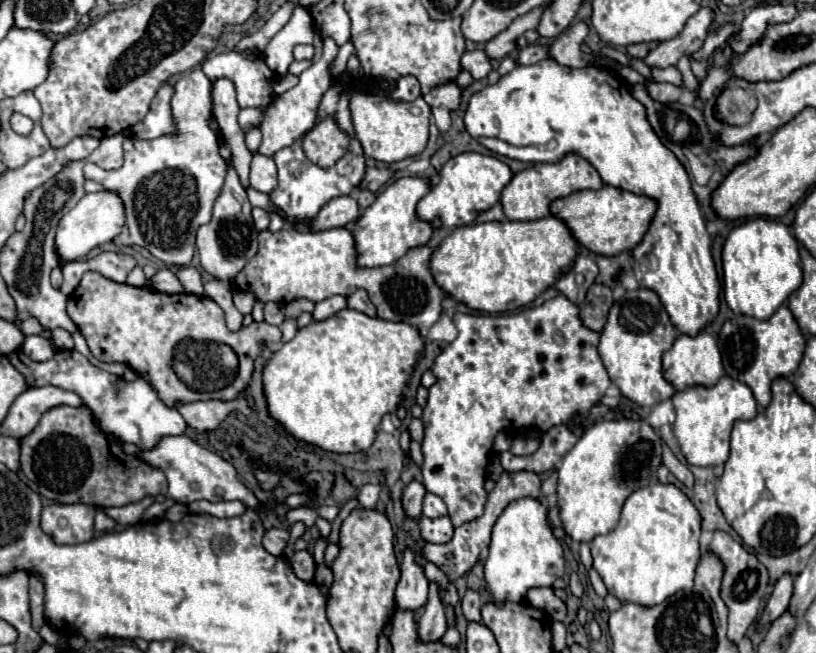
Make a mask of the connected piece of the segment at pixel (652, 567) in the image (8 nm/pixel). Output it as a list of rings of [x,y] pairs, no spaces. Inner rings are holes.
[[[654,482],[646,488],[634,490],[628,496],[618,526],[604,536],[596,536],[590,544],[590,550],[594,558],[594,570],[600,574],[612,596],[616,596],[622,602],[656,606],[666,598],[674,596],[678,590],[692,588],[696,564],[700,560],[698,540],[700,540],[700,514],[688,500],[688,496],[674,484]]]

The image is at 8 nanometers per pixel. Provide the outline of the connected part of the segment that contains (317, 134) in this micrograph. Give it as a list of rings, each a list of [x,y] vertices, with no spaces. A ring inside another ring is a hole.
[[[328,118],[306,134],[304,152],[314,164],[320,164],[322,168],[330,168],[344,154],[346,144],[348,144],[348,136],[344,136],[336,128],[336,122]]]

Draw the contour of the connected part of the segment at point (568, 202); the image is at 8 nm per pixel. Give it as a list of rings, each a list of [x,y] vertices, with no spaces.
[[[602,186],[600,190],[572,192],[570,196],[552,200],[550,204],[550,214],[568,226],[576,242],[582,248],[596,252],[600,256],[618,256],[620,252],[632,250],[646,234],[654,212],[656,212],[654,200],[614,186]]]

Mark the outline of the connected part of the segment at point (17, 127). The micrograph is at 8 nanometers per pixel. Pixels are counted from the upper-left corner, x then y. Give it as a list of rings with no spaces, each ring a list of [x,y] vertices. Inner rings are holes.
[[[14,114],[12,120],[10,120],[10,124],[12,124],[12,130],[14,130],[16,134],[20,134],[20,136],[28,136],[28,134],[32,132],[32,128],[34,128],[32,120],[28,120],[28,118],[22,116],[22,114]]]

